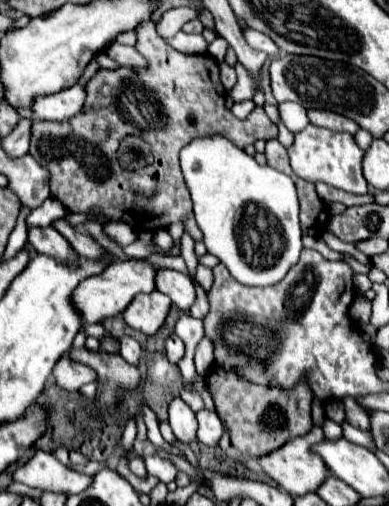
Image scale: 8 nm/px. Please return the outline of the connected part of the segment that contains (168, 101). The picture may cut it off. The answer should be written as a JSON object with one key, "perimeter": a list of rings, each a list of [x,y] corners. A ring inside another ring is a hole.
{"perimeter":[[[150,20],[150,22],[146,22],[146,24],[142,24],[140,28],[136,28],[136,32],[138,32],[138,42],[136,42],[136,50],[138,50],[138,52],[140,52],[140,54],[142,54],[142,56],[144,56],[144,58],[146,58],[146,60],[150,62],[150,68],[148,68],[148,72],[136,72],[136,70],[130,70],[130,68],[124,68],[124,66],[122,66],[122,68],[118,68],[118,70],[104,70],[104,68],[100,68],[100,70],[98,70],[98,72],[96,72],[96,74],[92,76],[92,80],[88,80],[88,84],[84,86],[84,90],[86,90],[86,100],[84,100],[84,108],[82,108],[82,112],[80,112],[80,114],[76,114],[76,116],[72,116],[72,118],[68,118],[68,120],[62,120],[62,122],[32,120],[32,138],[30,138],[30,152],[28,152],[28,154],[30,154],[30,156],[34,156],[34,158],[36,158],[36,160],[38,160],[38,162],[40,162],[42,166],[44,166],[44,168],[48,168],[48,172],[52,174],[52,180],[50,180],[50,190],[52,190],[52,196],[54,196],[56,200],[60,200],[60,202],[62,202],[62,204],[64,204],[64,206],[66,206],[66,208],[68,208],[70,212],[88,212],[88,210],[90,210],[92,206],[100,206],[100,208],[102,208],[102,212],[106,214],[106,218],[108,218],[108,220],[116,220],[116,222],[126,222],[126,224],[130,224],[130,226],[132,226],[134,230],[152,230],[152,232],[154,232],[154,230],[160,230],[160,228],[168,228],[168,226],[170,226],[172,222],[178,222],[178,220],[182,220],[182,218],[184,218],[184,222],[186,222],[186,230],[188,230],[188,232],[192,234],[192,238],[194,238],[194,240],[200,240],[200,228],[196,228],[196,222],[194,222],[194,216],[192,216],[192,200],[190,200],[190,192],[188,192],[188,188],[186,188],[186,182],[184,182],[184,176],[182,176],[182,170],[180,170],[180,160],[178,160],[178,156],[180,156],[180,150],[182,150],[182,148],[184,148],[184,146],[186,146],[188,142],[192,142],[194,138],[206,138],[206,136],[224,136],[224,138],[228,138],[228,140],[230,140],[232,144],[236,144],[238,148],[246,148],[248,144],[254,144],[256,140],[270,140],[270,138],[276,138],[276,136],[278,136],[278,128],[276,128],[276,126],[274,126],[274,124],[272,124],[272,122],[268,120],[268,116],[266,116],[264,108],[254,108],[254,110],[250,112],[250,116],[248,116],[246,120],[238,120],[238,118],[234,118],[234,116],[232,116],[232,112],[230,112],[230,110],[226,110],[226,90],[224,90],[224,86],[222,86],[222,82],[220,82],[220,72],[218,72],[218,62],[216,62],[216,60],[212,60],[212,58],[208,58],[208,56],[204,56],[204,54],[182,54],[182,52],[174,50],[172,46],[168,46],[168,44],[166,44],[166,42],[164,42],[164,40],[162,40],[162,38],[160,38],[158,34],[156,34],[156,28],[154,28],[152,20]],[[130,134],[136,134],[136,136],[140,136],[140,138],[142,138],[142,140],[144,140],[144,142],[146,142],[148,146],[150,146],[150,152],[154,154],[154,160],[156,160],[156,162],[154,162],[154,166],[156,166],[156,192],[154,192],[152,196],[144,198],[144,202],[140,202],[140,200],[134,200],[134,198],[132,198],[132,190],[128,188],[130,180],[128,180],[126,172],[124,172],[124,170],[120,170],[118,166],[116,166],[116,170],[118,170],[118,172],[116,172],[116,170],[114,170],[114,166],[112,166],[112,162],[116,164],[116,150],[118,150],[118,144],[120,144],[120,140],[122,140],[122,138],[126,138],[126,136],[130,136]]]}

